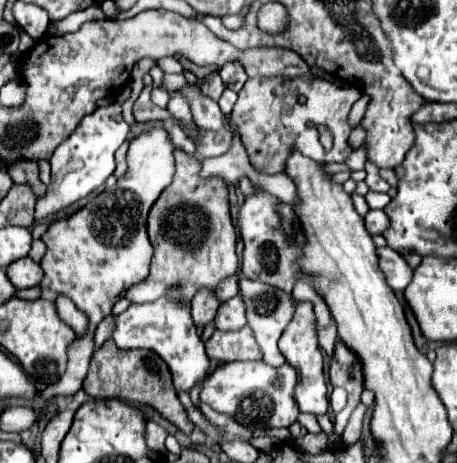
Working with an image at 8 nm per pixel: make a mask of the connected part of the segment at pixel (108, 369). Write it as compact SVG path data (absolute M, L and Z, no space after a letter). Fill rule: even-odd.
M105 341L103 347L99 347L91 357L89 373L83 381L83 391L95 399L121 399L133 405L137 403L149 405L167 421L171 421L175 427L179 427L185 435L189 435L195 429L195 425L187 417L185 407L181 405L175 393L167 363L155 351L147 351L147 349L121 351L113 345L113 341Z

